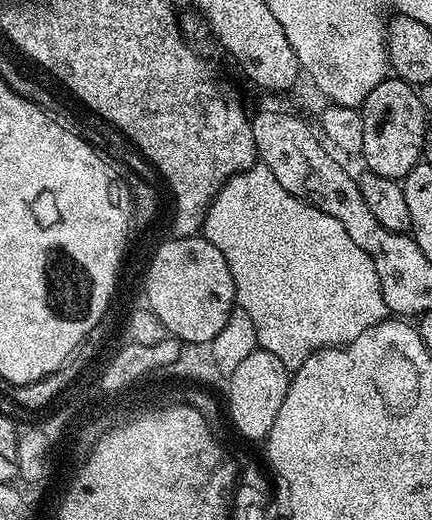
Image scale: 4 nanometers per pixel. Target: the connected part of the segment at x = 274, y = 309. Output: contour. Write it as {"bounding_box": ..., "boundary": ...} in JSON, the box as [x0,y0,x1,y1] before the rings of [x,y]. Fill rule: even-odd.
{"bounding_box":[203,163,390,370],"boundary":[[[254,163],[221,187],[205,213],[203,235],[219,254],[223,254],[231,270],[236,303],[251,317],[259,348],[271,351],[290,370],[303,366],[303,362],[321,348],[351,343],[363,330],[390,315],[379,286],[379,274],[375,274],[375,262],[371,262],[367,250],[359,250],[354,239],[331,214],[287,194],[287,190],[279,186],[275,174],[263,163]]]}

